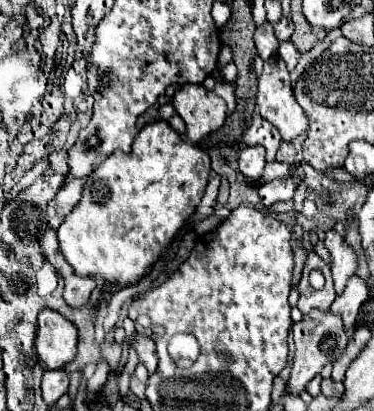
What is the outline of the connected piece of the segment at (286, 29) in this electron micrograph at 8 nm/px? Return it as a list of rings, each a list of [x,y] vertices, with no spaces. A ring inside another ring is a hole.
[[[281,16],[281,20],[275,24],[275,36],[277,36],[277,40],[289,40],[291,34],[293,34],[291,20],[285,18],[285,16]]]

